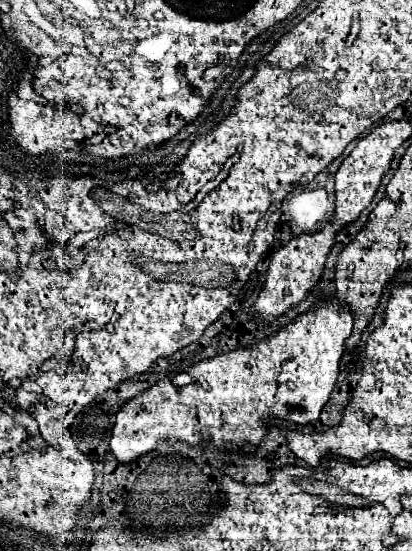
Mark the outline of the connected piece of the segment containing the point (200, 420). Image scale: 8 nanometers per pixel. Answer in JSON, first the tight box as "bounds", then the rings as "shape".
{"bounds":[109,299,353,463],"shape":[[[325,299],[325,301],[319,301],[315,309],[309,309],[307,313],[297,315],[293,321],[289,321],[283,329],[279,329],[271,337],[259,339],[253,345],[237,347],[229,353],[221,353],[217,357],[203,359],[191,365],[189,367],[191,377],[193,377],[191,385],[176,387],[167,378],[157,382],[153,387],[139,393],[137,397],[129,399],[125,405],[121,405],[113,433],[111,433],[111,445],[109,445],[113,455],[121,463],[129,463],[145,455],[147,451],[153,451],[157,443],[163,439],[179,437],[177,441],[191,443],[191,437],[195,433],[209,433],[217,445],[223,445],[225,441],[231,441],[235,447],[241,447],[241,443],[245,441],[251,445],[257,445],[261,437],[265,435],[269,417],[289,419],[297,425],[317,421],[337,381],[339,359],[343,357],[345,339],[351,335],[351,329],[353,329],[351,309],[347,305],[341,305],[335,299]]]}

